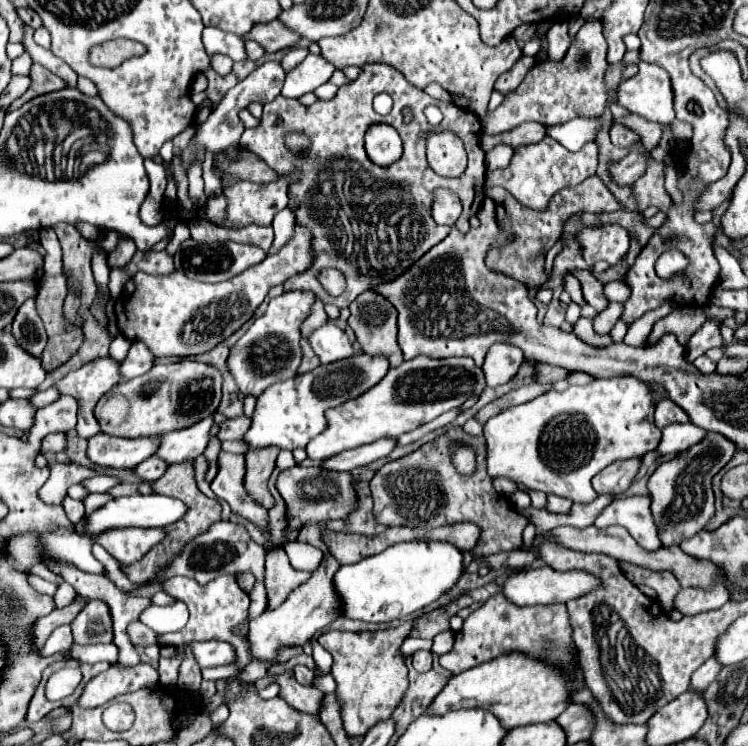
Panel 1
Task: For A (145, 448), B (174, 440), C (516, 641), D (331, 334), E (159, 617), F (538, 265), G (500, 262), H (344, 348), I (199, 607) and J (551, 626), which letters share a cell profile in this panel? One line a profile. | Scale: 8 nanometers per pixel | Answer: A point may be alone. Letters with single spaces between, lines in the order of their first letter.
A
B
C J
D H
E
F G
I

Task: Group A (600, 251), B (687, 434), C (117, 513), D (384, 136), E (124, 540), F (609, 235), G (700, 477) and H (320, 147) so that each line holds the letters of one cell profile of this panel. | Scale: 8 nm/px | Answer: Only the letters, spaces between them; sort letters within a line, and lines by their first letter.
A F
B
C
D
E
G
H

